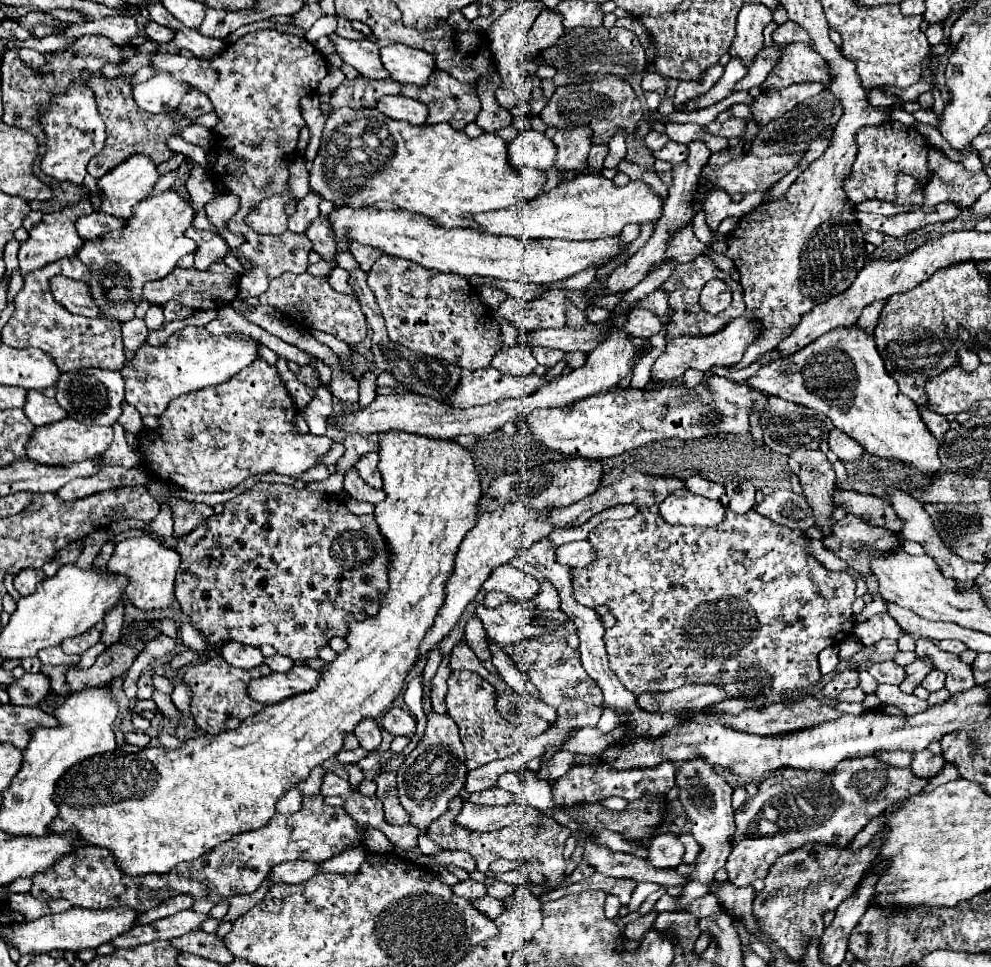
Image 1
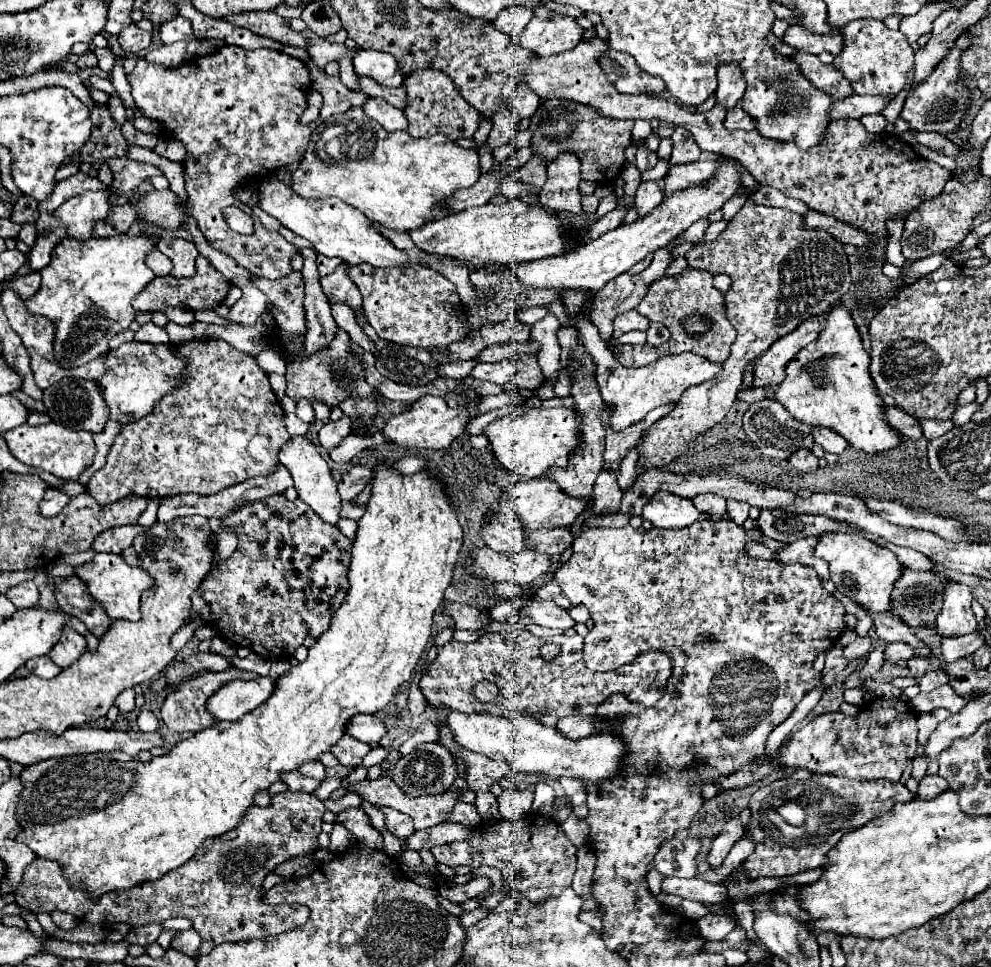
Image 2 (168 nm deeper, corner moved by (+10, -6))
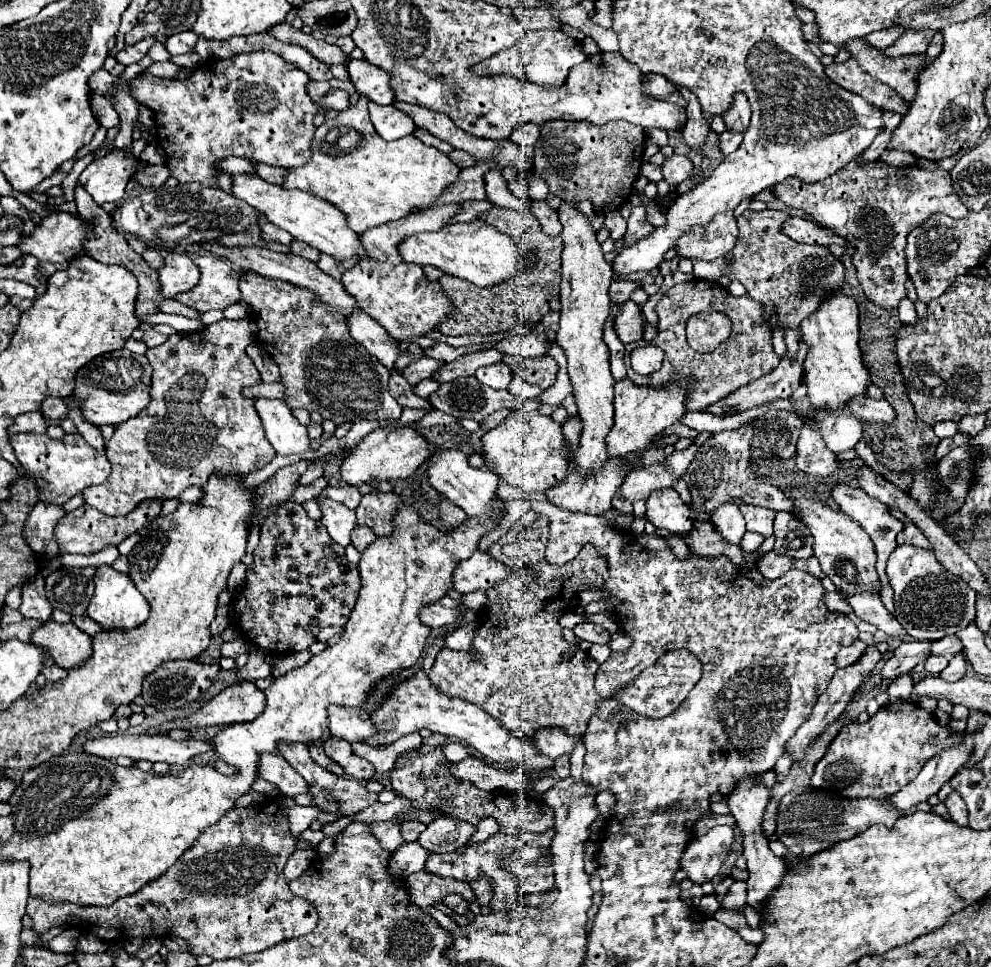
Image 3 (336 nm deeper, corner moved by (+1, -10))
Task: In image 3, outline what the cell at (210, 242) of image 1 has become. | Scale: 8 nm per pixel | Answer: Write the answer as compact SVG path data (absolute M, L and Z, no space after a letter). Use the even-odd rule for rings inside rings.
M167 253L163 269L159 269L161 293L167 299L171 299L177 293L193 289L199 283L199 277L201 271L197 271L197 265L193 263L191 257L179 253Z

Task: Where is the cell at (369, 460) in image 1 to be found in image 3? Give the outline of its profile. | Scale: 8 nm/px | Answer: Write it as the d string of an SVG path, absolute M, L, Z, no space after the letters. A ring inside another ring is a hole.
M345 485L345 487L325 487L323 495L347 505L349 509L355 509L361 501L361 493L355 487L349 487L349 485Z

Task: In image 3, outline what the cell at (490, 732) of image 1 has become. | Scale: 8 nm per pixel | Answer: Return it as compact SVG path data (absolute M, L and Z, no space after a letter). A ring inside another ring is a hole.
M485 817L481 823L477 823L477 835L473 835L469 839L469 843L477 843L477 841L485 841L487 837L491 837L493 833L499 831L499 825L495 823L495 819L489 819Z

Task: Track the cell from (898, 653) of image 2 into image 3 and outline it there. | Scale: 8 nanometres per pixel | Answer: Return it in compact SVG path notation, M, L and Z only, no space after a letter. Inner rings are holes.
M945 637L941 641L933 641L931 643L931 653L937 655L937 657L945 657L945 659L951 659L955 657L957 653L961 651L961 643L957 637Z

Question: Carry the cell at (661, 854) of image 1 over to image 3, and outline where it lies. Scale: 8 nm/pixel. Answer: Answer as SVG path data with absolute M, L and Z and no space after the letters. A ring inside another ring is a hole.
M713 827L705 835L693 839L689 847L685 849L679 869L685 871L685 875L693 883L707 883L717 873L721 863L725 861L727 853L731 851L733 843L733 827Z

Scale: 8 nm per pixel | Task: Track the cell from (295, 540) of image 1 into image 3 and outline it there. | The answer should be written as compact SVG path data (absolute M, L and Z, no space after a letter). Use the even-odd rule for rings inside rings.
M283 503L261 527L261 541L253 553L253 563L245 571L245 583L233 598L235 615L239 615L237 631L271 657L283 657L309 649L315 641L329 641L343 631L359 593L359 569L345 557L345 549L329 537L319 519L311 519L301 503Z

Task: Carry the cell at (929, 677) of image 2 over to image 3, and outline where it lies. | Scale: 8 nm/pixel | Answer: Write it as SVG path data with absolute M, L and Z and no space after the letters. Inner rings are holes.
M955 655L955 657L949 661L949 665L939 673L939 677L945 679L945 681L949 681L949 683L953 683L953 681L965 677L965 669L967 669L965 657L963 657L963 655Z

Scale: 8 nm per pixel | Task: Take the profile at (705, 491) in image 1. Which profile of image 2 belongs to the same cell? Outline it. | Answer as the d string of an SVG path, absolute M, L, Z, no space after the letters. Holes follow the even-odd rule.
M696 495L692 499L692 503L696 505L698 511L708 513L708 515L712 515L716 519L720 519L726 513L726 501L720 499L718 495Z

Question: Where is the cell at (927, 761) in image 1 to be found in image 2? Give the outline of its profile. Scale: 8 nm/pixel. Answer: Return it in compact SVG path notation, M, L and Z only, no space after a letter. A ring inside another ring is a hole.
M926 775L922 781L920 781L920 789L918 789L918 797L920 799L934 799L934 797L938 797L940 793L944 793L944 791L948 791L950 787L948 787L948 783L944 783L944 779L942 777L930 777L930 775Z

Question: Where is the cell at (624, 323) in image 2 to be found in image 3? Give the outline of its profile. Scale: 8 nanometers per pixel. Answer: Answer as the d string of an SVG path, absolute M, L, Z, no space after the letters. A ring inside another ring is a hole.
M625 301L621 305L621 313L615 317L615 331L623 343L637 343L643 339L645 317L641 307L633 301Z

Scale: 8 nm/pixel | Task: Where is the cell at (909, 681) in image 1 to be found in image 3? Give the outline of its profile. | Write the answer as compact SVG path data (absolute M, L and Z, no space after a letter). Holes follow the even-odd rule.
M931 655L931 657L925 661L925 671L933 675L941 673L945 667L947 667L947 661L945 661L943 657Z

